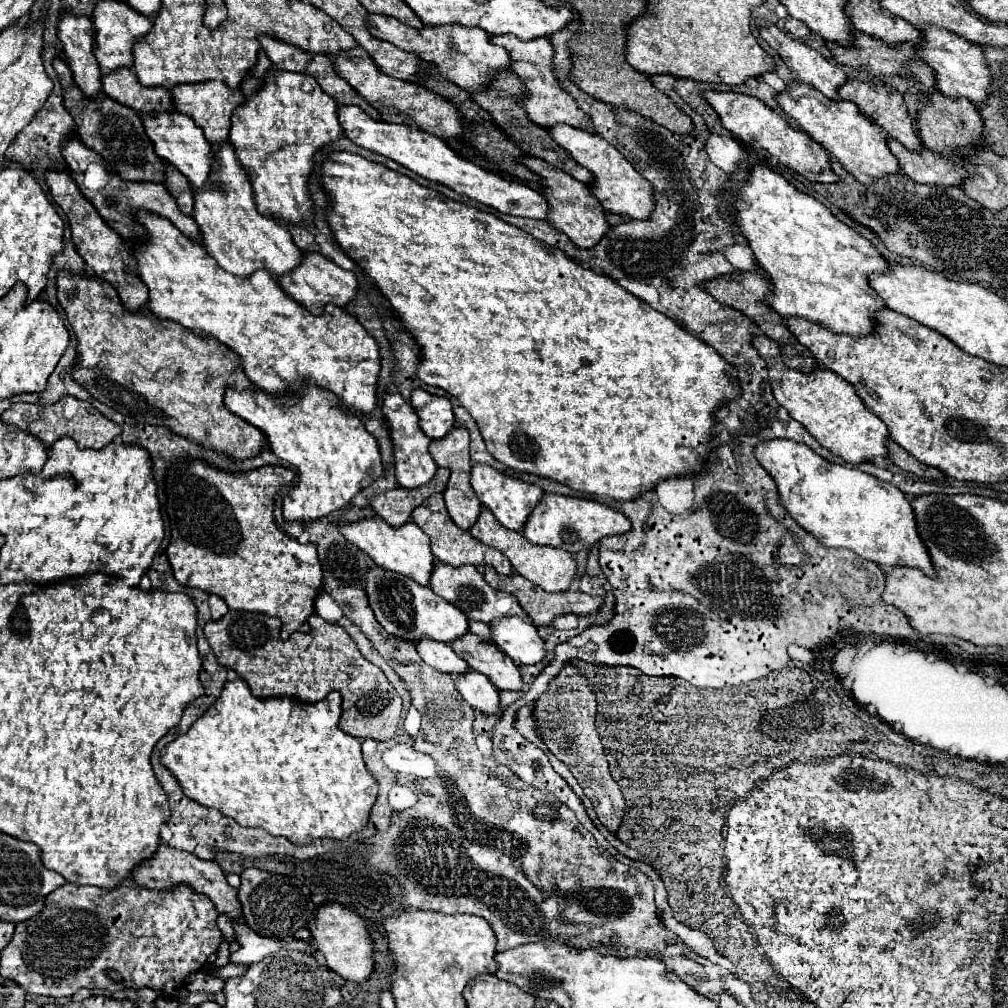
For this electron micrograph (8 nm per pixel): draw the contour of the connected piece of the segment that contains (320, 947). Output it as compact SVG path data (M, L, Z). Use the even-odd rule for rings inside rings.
M324 904L312 914L306 928L310 930L310 938L314 940L316 950L326 958L330 970L352 982L364 982L372 974L372 940L368 940L364 922L352 910L340 904Z

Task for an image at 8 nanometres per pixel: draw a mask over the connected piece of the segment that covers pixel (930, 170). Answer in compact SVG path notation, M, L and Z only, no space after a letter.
M888 138L886 142L890 152L898 158L900 172L908 174L916 182L930 186L960 186L968 174L962 164L956 164L938 152L926 148L920 152L908 152L898 140Z

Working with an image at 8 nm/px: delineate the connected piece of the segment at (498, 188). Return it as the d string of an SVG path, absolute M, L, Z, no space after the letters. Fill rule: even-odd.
M338 106L338 122L344 130L344 134L358 146L382 154L398 164L402 164L404 168L412 170L414 174L444 184L448 188L452 188L454 192L468 196L484 206L490 206L502 214L512 214L512 216L522 216L522 218L536 218L536 220L544 220L544 216L548 216L548 204L544 204L540 192L502 178L500 174L488 172L476 164L472 164L466 158L460 158L454 150L450 150L440 138L428 134L428 132L420 132L416 128L410 128L406 124L388 124L382 120L372 120L362 108L358 106Z

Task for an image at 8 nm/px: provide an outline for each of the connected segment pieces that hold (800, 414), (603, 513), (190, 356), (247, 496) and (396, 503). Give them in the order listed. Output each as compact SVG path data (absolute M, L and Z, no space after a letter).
M754 336L752 346L768 364L768 380L776 402L786 408L788 414L798 420L824 448L852 464L884 458L888 428L878 416L864 408L864 402L856 398L854 388L846 380L824 368L816 368L810 374L788 368L780 360L780 348L776 348L776 342L768 340L766 336Z
M544 494L522 528L524 536L532 544L562 548L570 554L576 554L578 550L588 548L590 544L598 542L600 538L624 534L628 530L630 530L630 520L622 512L618 512L606 504L594 502L594 500L574 498L574 496L564 496L564 494Z
M64 268L56 276L56 288L58 302L66 312L66 318L78 340L78 356L70 370L70 376L80 386L84 386L94 400L110 406L124 416L132 416L146 424L164 426L176 434L182 434L184 438L196 440L198 444L226 452L236 460L252 458L262 450L264 434L258 428L246 424L236 414L228 412L222 402L226 388L252 388L252 382L244 376L240 368L238 356L230 354L224 344L216 342L210 336L196 336L196 332L176 322L160 320L146 306L142 306L138 312L128 312L116 296L116 290L92 272L84 276L74 276L68 268Z
M204 460L172 462L164 476L166 514L170 544L166 550L174 578L190 588L200 588L220 596L232 610L264 612L282 620L282 638L292 632L308 630L308 616L314 614L314 598L322 588L322 567L314 544L300 544L296 538L278 530L272 510L278 488L290 484L294 473L284 467L262 466L250 472L220 472Z
M438 468L432 482L428 482L420 488L414 488L414 490L398 486L394 490L372 496L370 504L372 504L374 512L378 516L382 516L390 526L402 526L410 520L412 510L416 506L420 506L424 502L424 498L432 496L434 492L444 492L444 488L448 484L448 476L450 476L448 468Z

